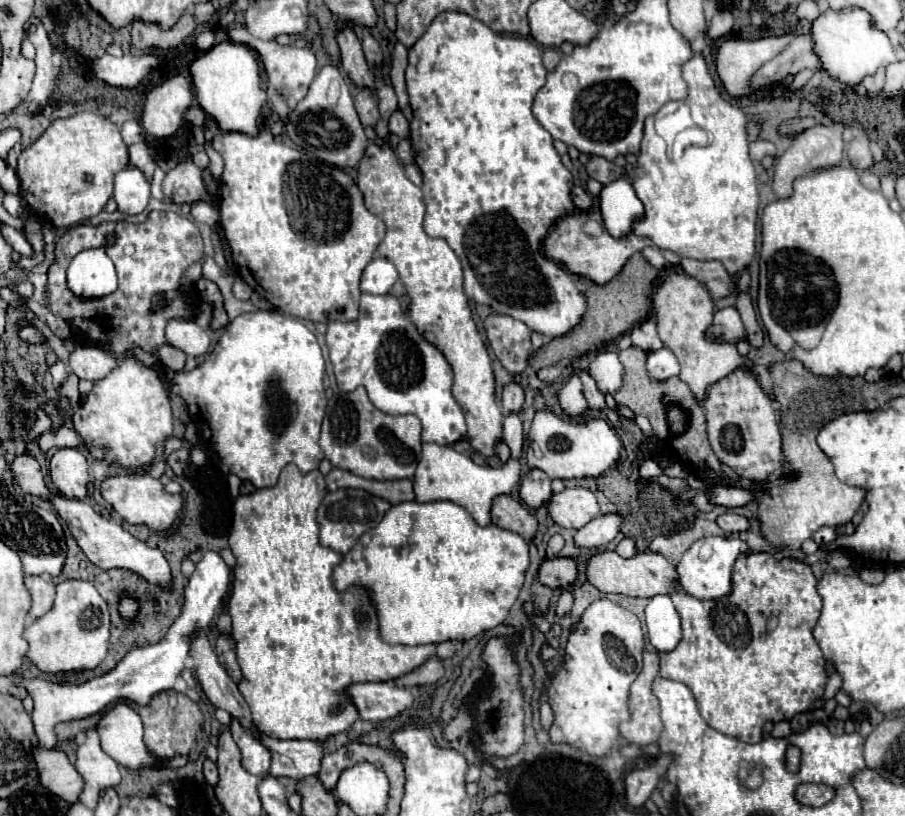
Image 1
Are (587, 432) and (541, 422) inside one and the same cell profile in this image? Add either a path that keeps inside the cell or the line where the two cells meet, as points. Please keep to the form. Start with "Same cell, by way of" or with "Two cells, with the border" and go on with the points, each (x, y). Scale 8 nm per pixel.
Same cell, by way of (564, 427)

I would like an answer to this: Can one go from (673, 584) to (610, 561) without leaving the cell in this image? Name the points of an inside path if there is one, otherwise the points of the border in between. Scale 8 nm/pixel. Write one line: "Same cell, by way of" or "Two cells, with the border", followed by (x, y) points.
Same cell, by way of (664, 584)

